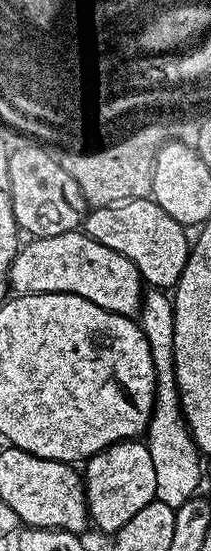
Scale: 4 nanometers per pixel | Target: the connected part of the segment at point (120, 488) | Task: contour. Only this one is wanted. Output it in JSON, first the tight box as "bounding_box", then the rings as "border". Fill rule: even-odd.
{"bounding_box":[83,440,155,535],"border":[[[144,440],[116,441],[111,447],[99,451],[88,458],[83,465],[83,480],[85,483],[85,502],[89,508],[89,520],[92,528],[102,529],[106,535],[112,535],[123,527],[147,503],[155,499],[155,467],[151,463],[151,451]]]}

